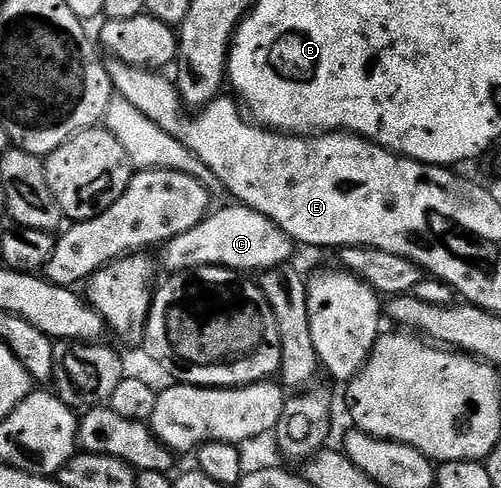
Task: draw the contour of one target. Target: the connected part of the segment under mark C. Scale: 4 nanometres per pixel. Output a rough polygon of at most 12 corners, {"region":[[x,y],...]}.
{"region":[[239,203],[163,246],[165,274],[263,271],[292,238]]}

